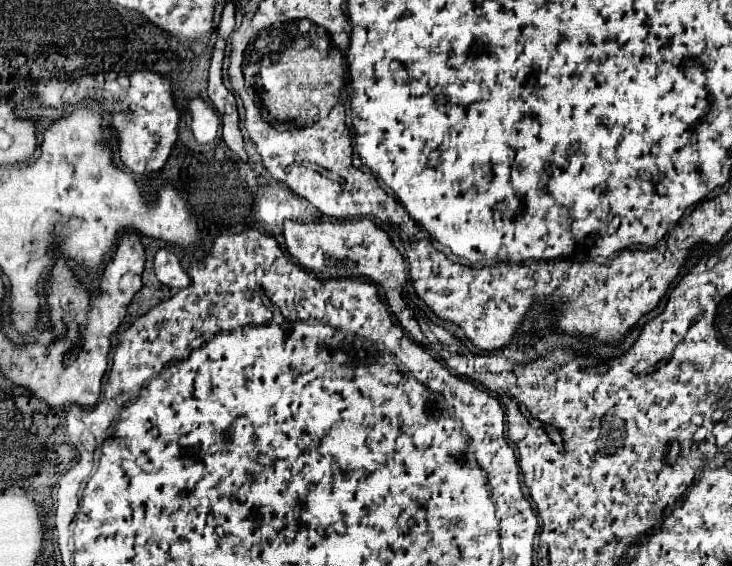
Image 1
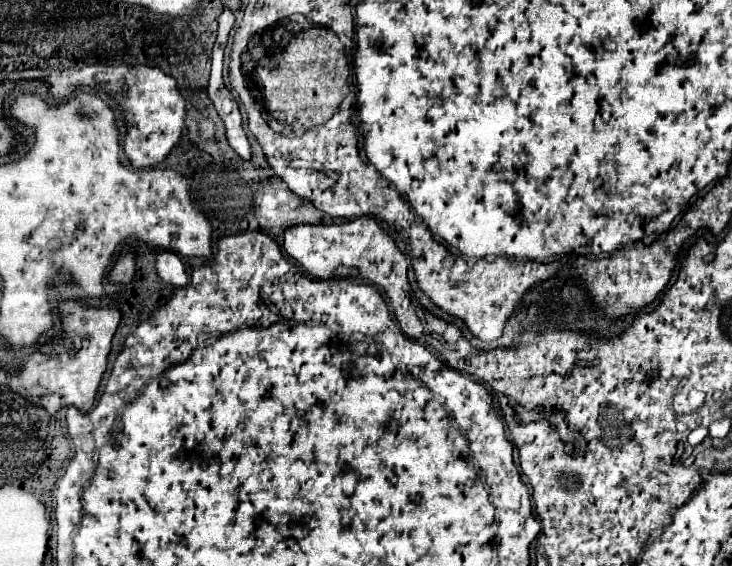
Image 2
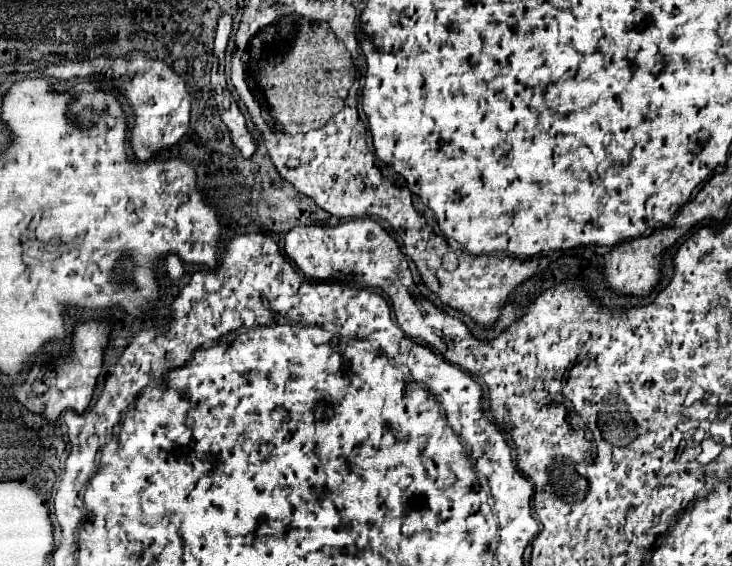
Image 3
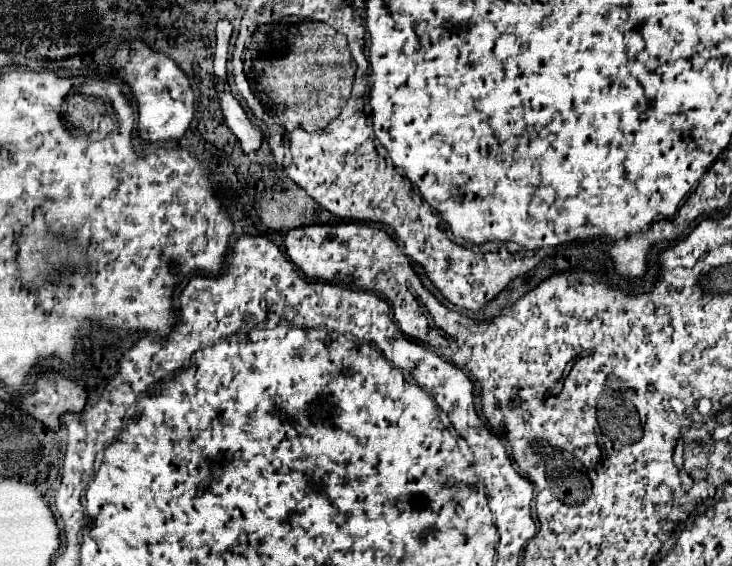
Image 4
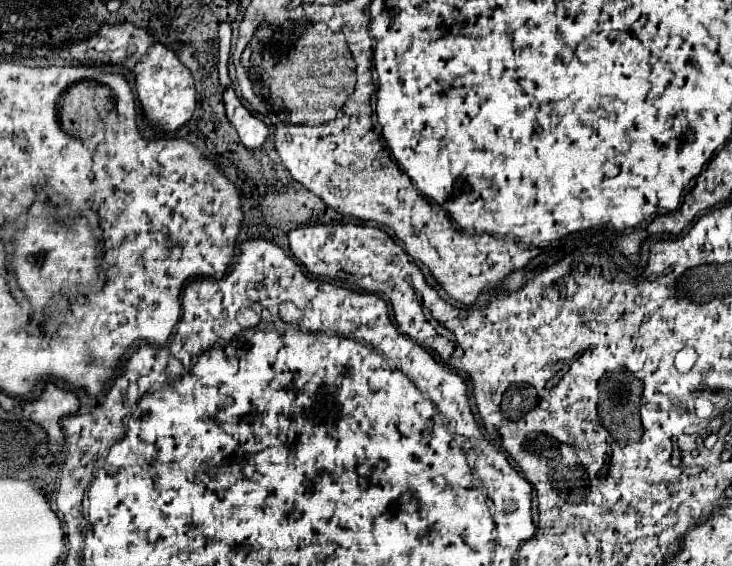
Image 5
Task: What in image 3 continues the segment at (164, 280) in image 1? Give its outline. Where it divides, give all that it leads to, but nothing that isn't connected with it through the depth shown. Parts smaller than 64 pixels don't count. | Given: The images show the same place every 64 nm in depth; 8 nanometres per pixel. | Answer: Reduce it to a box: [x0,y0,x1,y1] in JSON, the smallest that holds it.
[162,254,184,280]

